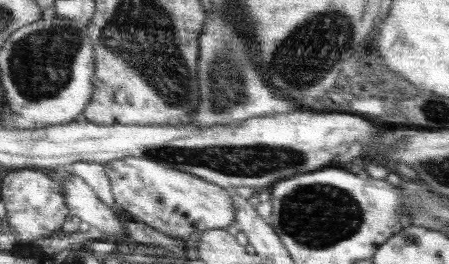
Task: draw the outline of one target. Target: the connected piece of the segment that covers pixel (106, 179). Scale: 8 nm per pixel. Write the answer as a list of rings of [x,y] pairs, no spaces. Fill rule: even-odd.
[[[77,162],[70,166],[70,171],[81,178],[85,178],[89,184],[93,185],[97,194],[111,208],[117,208],[116,196],[113,190],[113,183],[107,172],[107,164],[101,162]]]

